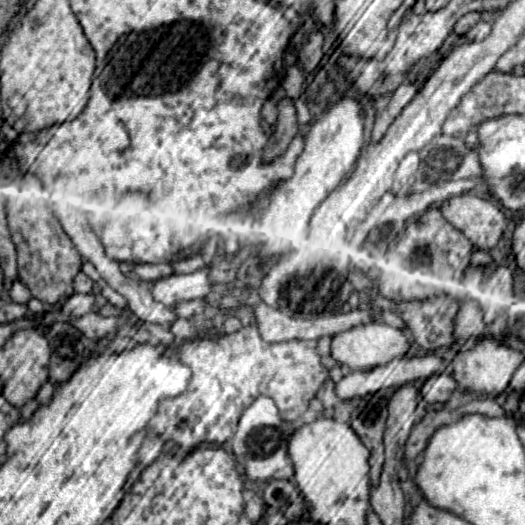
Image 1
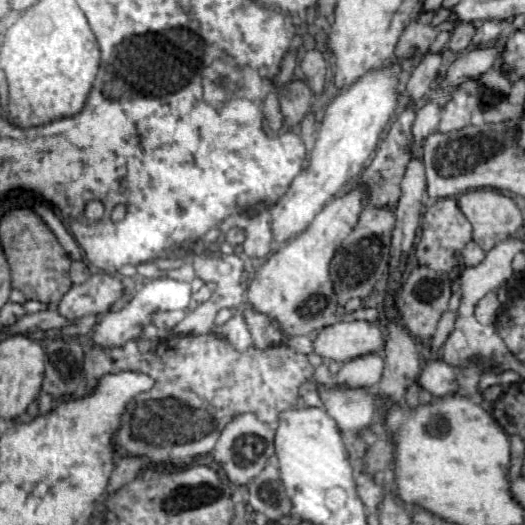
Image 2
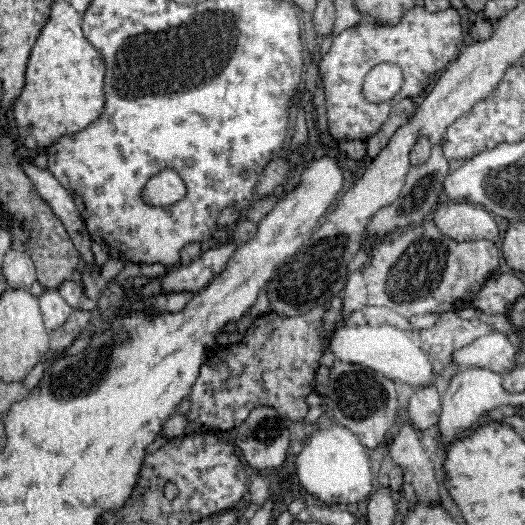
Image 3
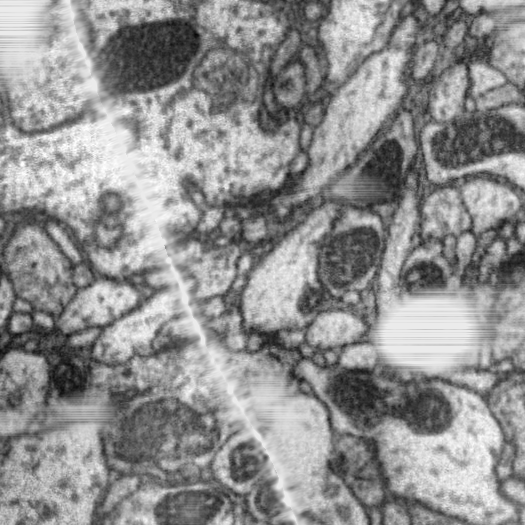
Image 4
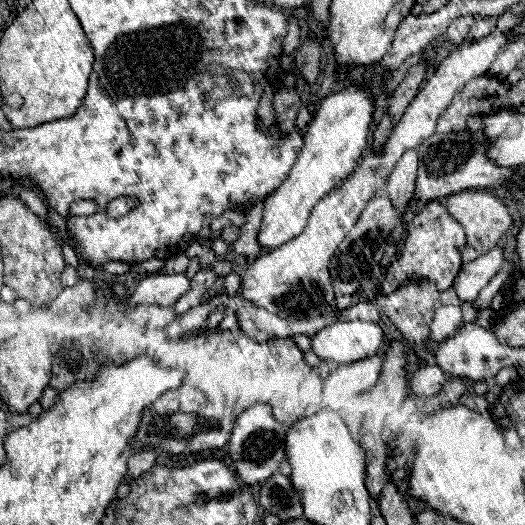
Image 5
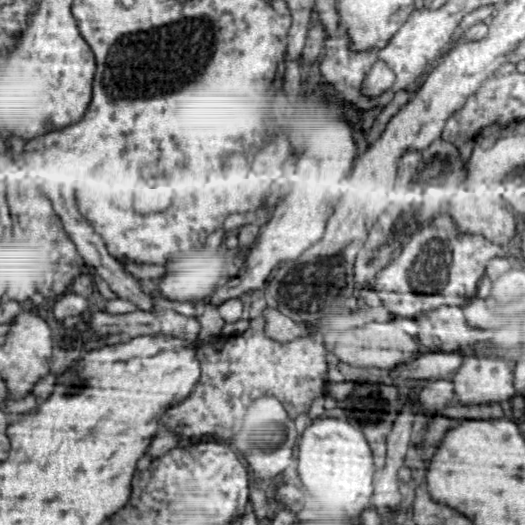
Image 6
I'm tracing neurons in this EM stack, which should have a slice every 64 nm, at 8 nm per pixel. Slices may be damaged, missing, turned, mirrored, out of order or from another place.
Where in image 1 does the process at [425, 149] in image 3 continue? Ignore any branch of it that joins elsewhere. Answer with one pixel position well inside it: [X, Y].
[407, 174]

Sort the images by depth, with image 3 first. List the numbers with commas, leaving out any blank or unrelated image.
3, 6, 1, 5, 2, 4

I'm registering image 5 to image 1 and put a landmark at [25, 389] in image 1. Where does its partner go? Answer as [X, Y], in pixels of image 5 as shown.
[26, 390]

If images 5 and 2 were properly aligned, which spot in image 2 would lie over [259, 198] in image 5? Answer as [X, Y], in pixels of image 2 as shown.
[266, 200]

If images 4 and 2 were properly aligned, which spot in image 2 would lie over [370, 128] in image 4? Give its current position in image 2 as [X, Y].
[373, 136]

